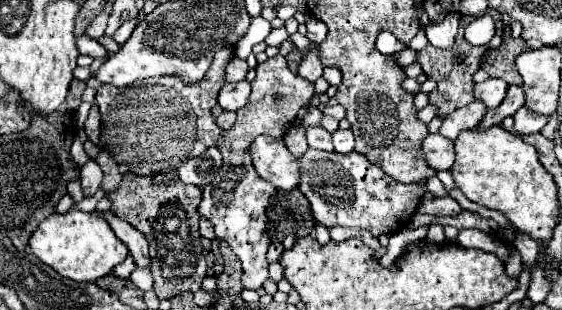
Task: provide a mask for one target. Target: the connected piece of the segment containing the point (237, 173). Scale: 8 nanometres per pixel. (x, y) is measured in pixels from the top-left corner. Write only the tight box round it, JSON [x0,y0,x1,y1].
[198,56,314,290]

